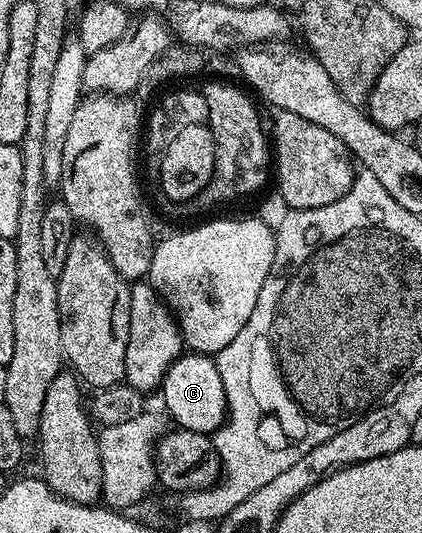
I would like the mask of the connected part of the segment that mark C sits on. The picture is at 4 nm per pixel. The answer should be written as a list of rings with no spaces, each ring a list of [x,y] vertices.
[[[181,354],[166,373],[162,388],[163,395],[165,407],[163,410],[167,412],[170,419],[172,414],[172,419],[176,422],[173,424],[177,428],[185,431],[212,435],[228,418],[226,389],[222,385],[222,377],[216,368],[215,358],[211,355]]]

